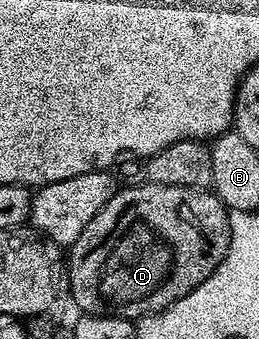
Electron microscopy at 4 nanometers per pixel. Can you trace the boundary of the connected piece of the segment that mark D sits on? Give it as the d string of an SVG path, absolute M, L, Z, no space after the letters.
M145 181L141 186L128 186L114 193L112 200L88 220L88 228L84 228L69 247L68 294L73 305L75 302L82 309L83 315L108 314L137 320L188 296L212 276L229 247L230 216L217 194L210 190L176 188Z

